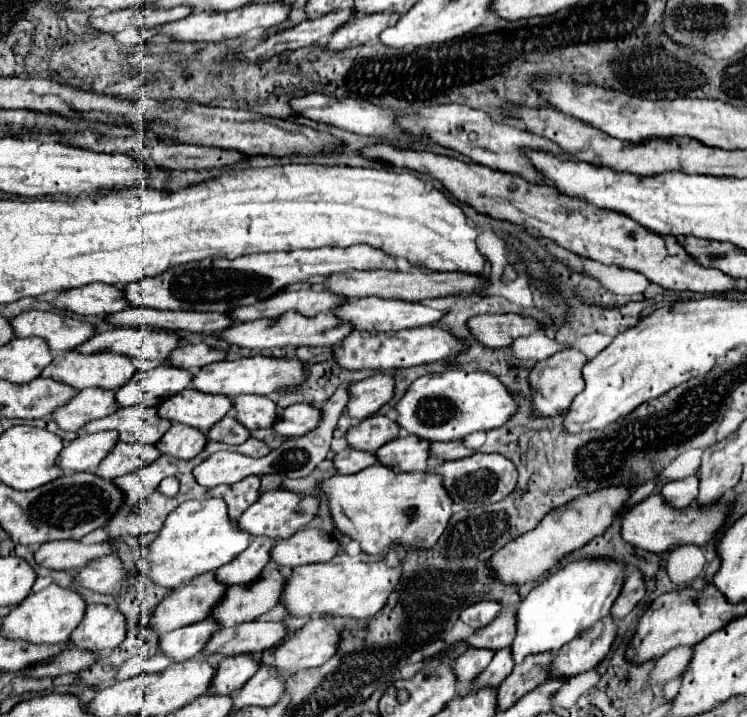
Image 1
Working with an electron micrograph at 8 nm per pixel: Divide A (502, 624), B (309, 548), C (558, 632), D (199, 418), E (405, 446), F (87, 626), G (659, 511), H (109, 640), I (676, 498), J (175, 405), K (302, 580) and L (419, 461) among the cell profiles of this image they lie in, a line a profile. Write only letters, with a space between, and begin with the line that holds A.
A
B
C
D J
E L
F H
G
I
K

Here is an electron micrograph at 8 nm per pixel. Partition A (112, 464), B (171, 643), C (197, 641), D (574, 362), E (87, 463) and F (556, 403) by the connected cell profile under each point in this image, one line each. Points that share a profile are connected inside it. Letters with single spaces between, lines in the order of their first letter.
A
B C
D F
E

